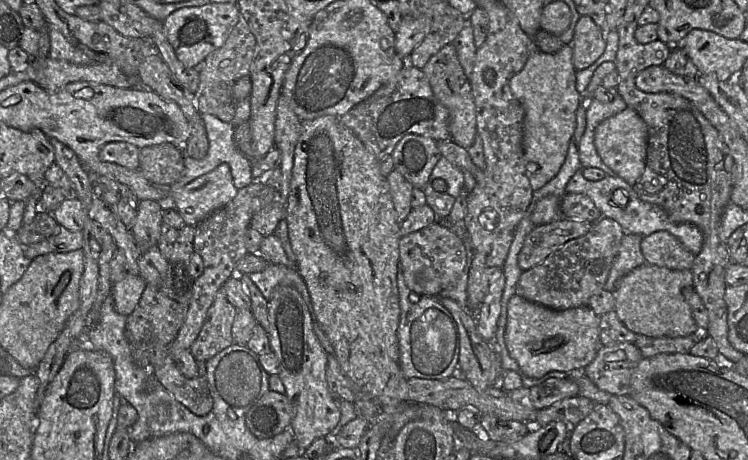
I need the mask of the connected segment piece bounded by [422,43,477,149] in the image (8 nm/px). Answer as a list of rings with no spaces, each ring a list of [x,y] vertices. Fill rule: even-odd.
[[[451,43],[444,46],[429,59],[422,71],[427,77],[435,97],[449,111],[451,140],[458,146],[468,149],[474,143],[477,135],[475,104],[469,79],[464,74],[454,45]]]

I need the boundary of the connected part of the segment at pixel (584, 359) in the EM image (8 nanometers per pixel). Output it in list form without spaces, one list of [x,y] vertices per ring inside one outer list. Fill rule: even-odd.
[[[514,295],[507,304],[504,341],[508,354],[530,378],[540,378],[551,371],[569,373],[584,369],[601,347],[600,316],[588,306],[553,310]]]

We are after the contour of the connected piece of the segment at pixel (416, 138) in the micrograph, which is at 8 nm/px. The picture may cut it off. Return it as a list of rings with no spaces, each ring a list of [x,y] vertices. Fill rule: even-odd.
[[[418,134],[405,135],[391,155],[394,169],[413,188],[420,190],[427,185],[433,168],[442,157],[434,139]]]

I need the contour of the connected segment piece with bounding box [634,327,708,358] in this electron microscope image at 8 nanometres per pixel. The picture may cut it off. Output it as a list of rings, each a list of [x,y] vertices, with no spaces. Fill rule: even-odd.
[[[698,327],[691,335],[685,337],[649,337],[637,335],[634,344],[644,358],[660,354],[688,354],[690,349],[708,335],[707,329]]]

